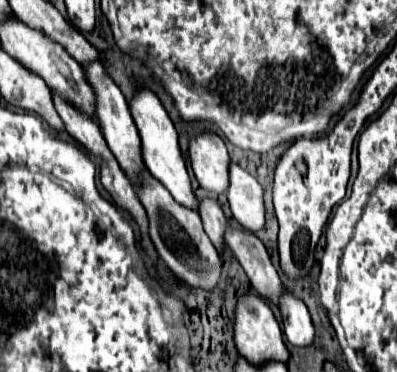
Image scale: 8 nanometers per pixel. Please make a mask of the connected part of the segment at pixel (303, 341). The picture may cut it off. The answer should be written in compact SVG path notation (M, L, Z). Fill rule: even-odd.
M287 291L281 301L281 315L285 323L285 337L295 347L309 347L315 339L315 329L303 301L291 297Z

